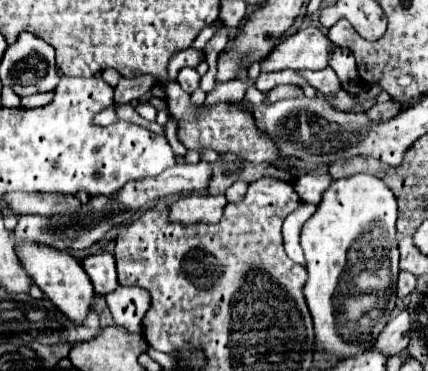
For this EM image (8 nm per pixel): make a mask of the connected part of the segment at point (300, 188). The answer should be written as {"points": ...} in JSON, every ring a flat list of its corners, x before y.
{"points":[[301,175,297,181,295,181,295,191,297,195,307,201,307,203,319,203,321,201,321,195,325,191,325,185,331,183,331,177,329,175]]}

